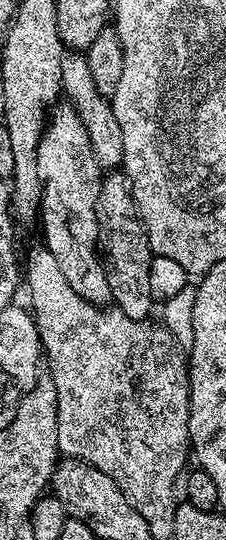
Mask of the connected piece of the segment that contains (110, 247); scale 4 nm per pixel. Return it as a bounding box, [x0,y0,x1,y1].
[97,171,155,320]

